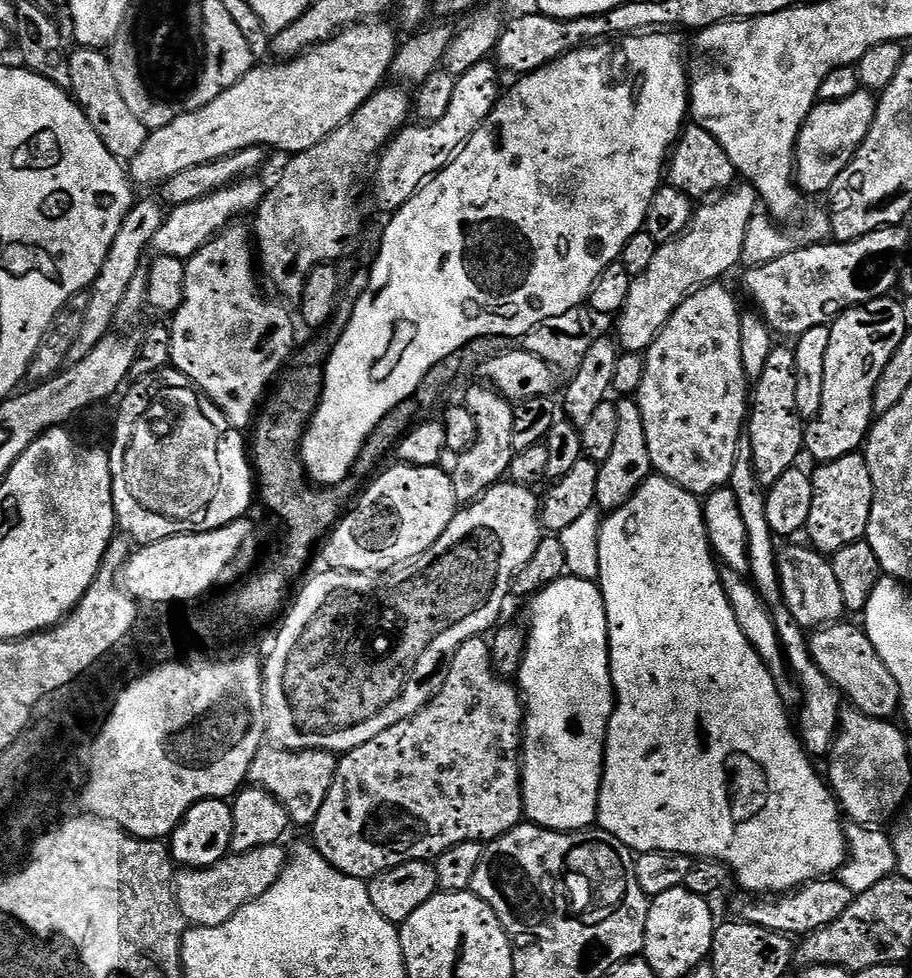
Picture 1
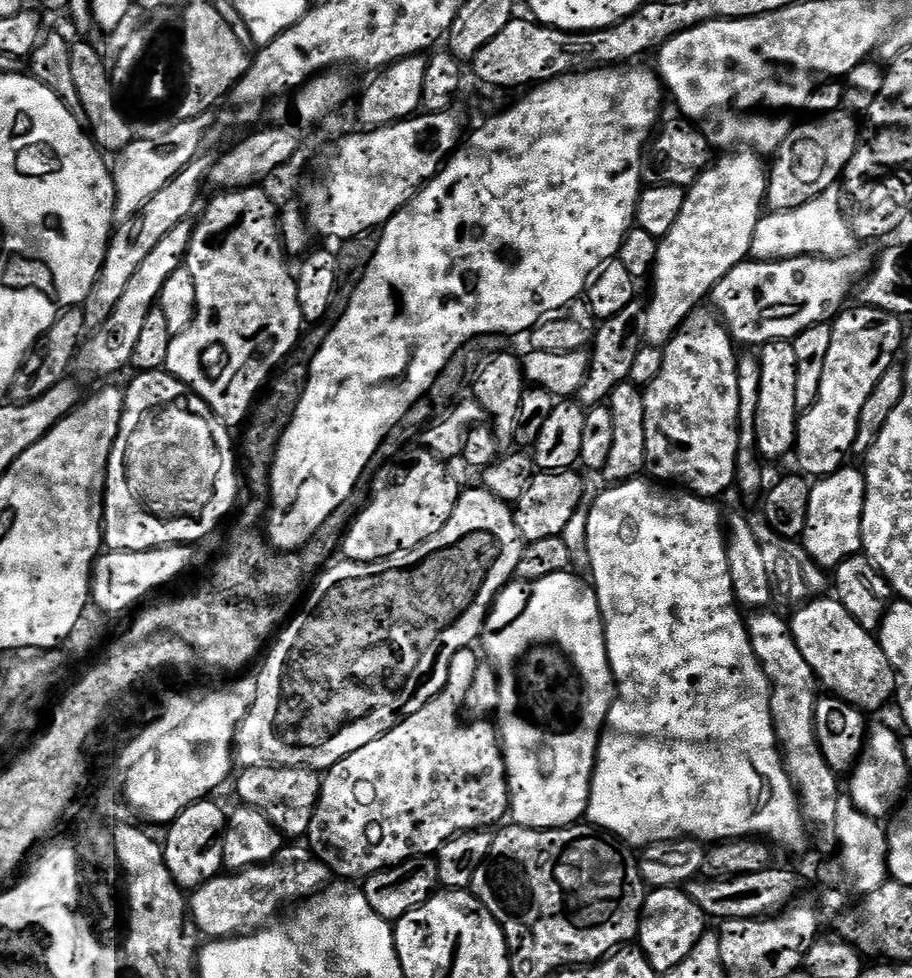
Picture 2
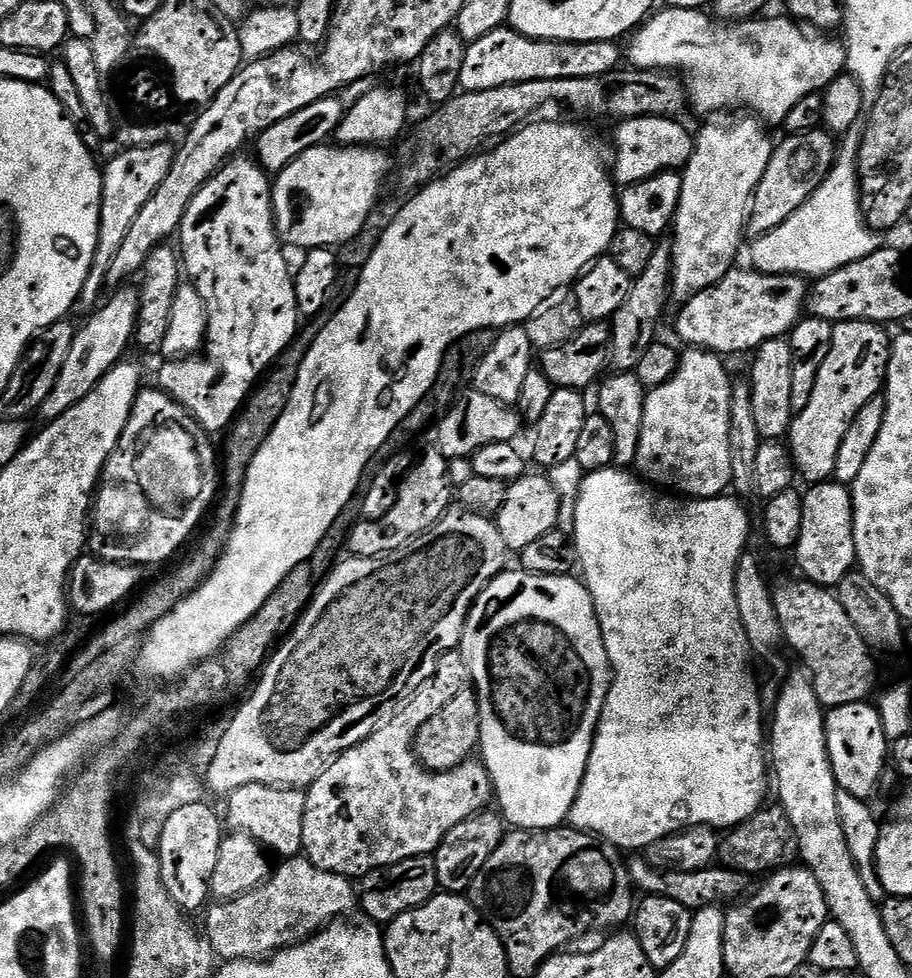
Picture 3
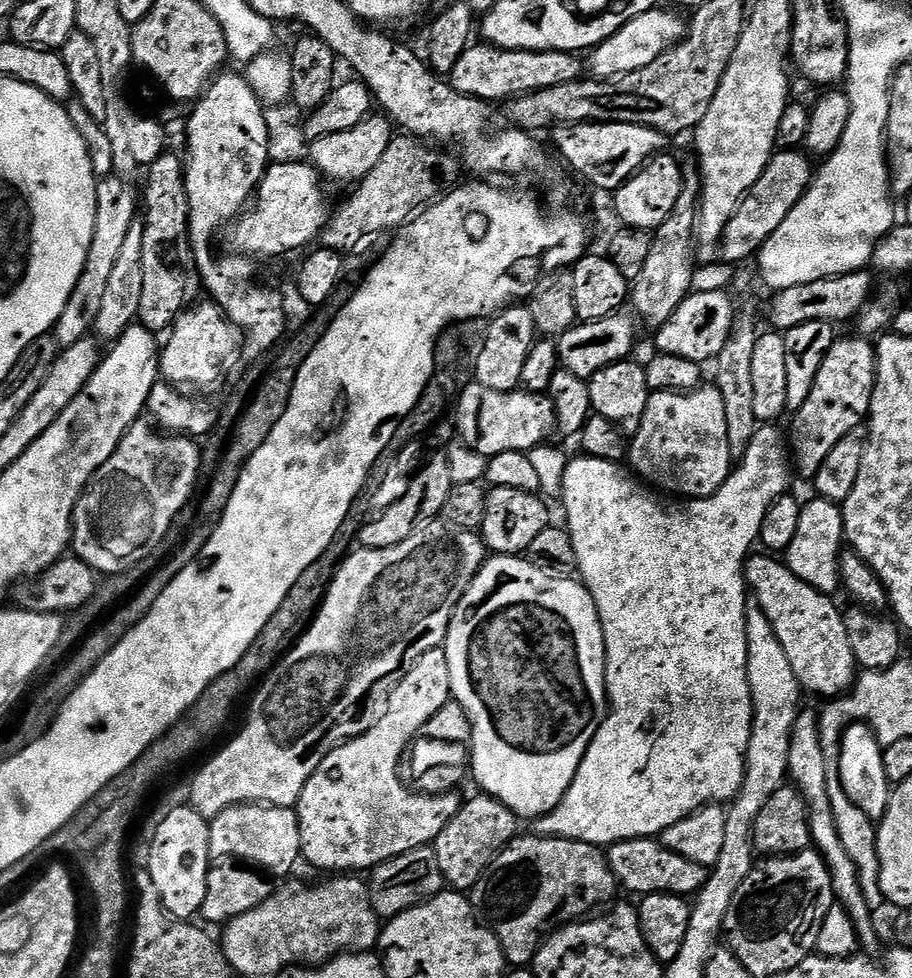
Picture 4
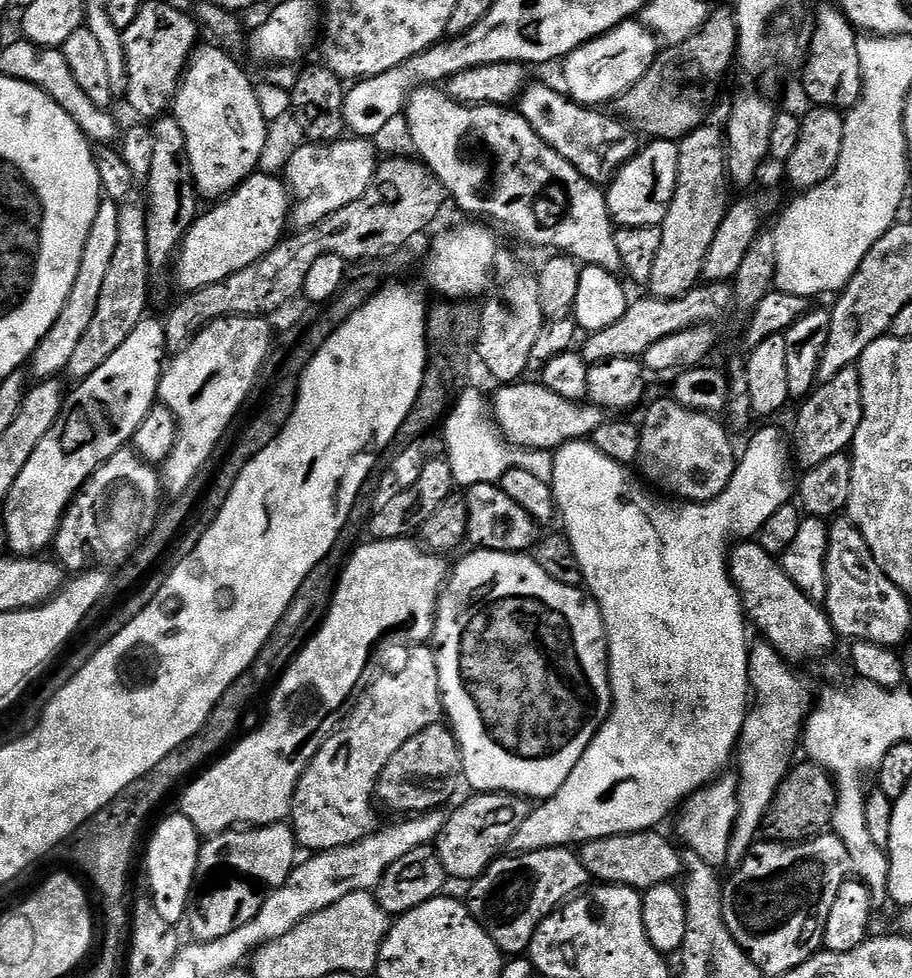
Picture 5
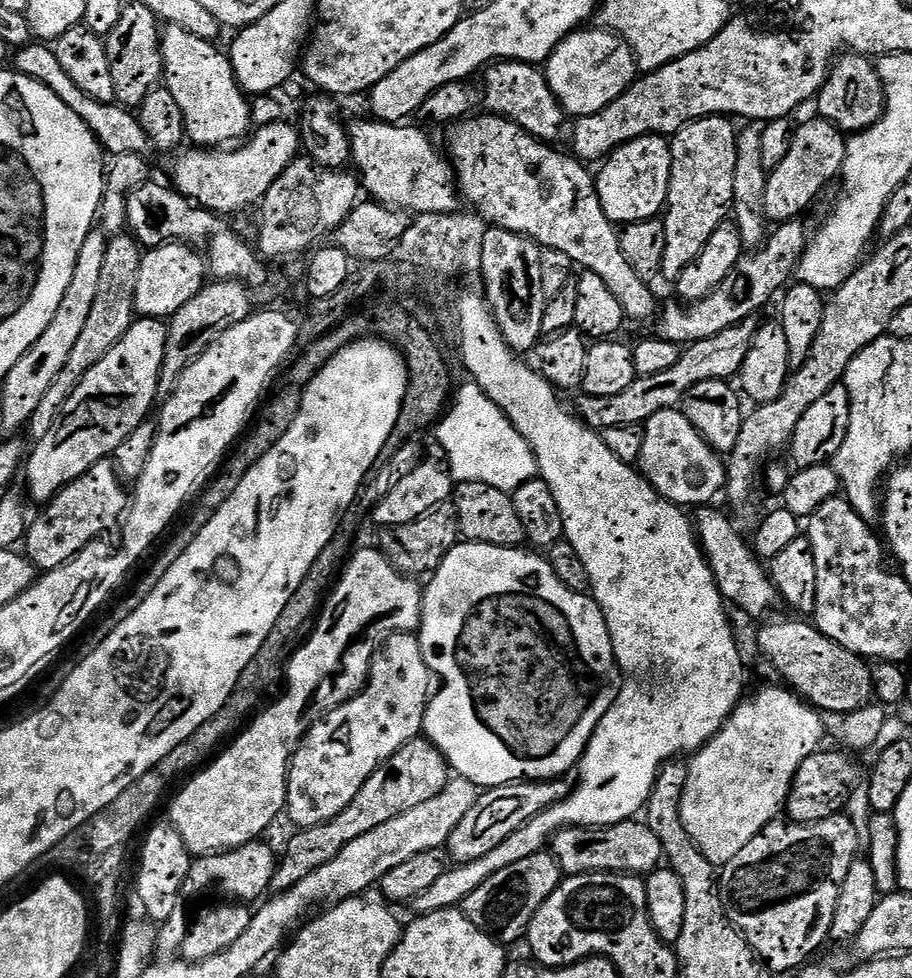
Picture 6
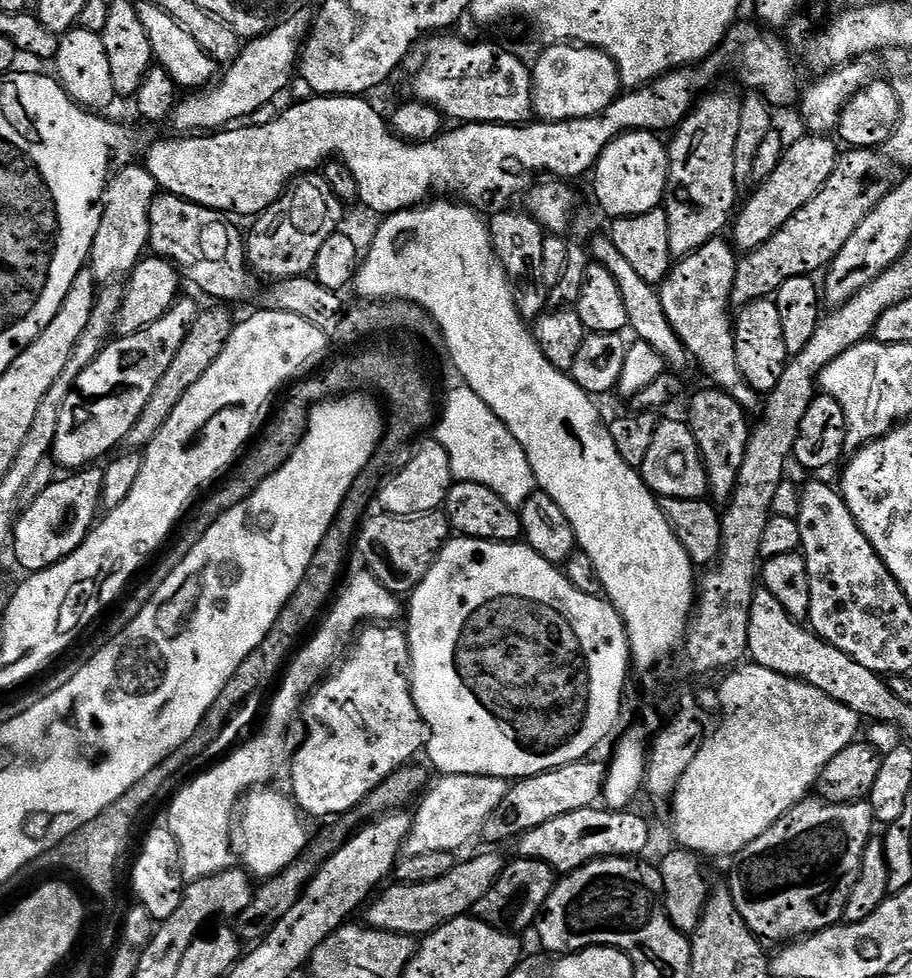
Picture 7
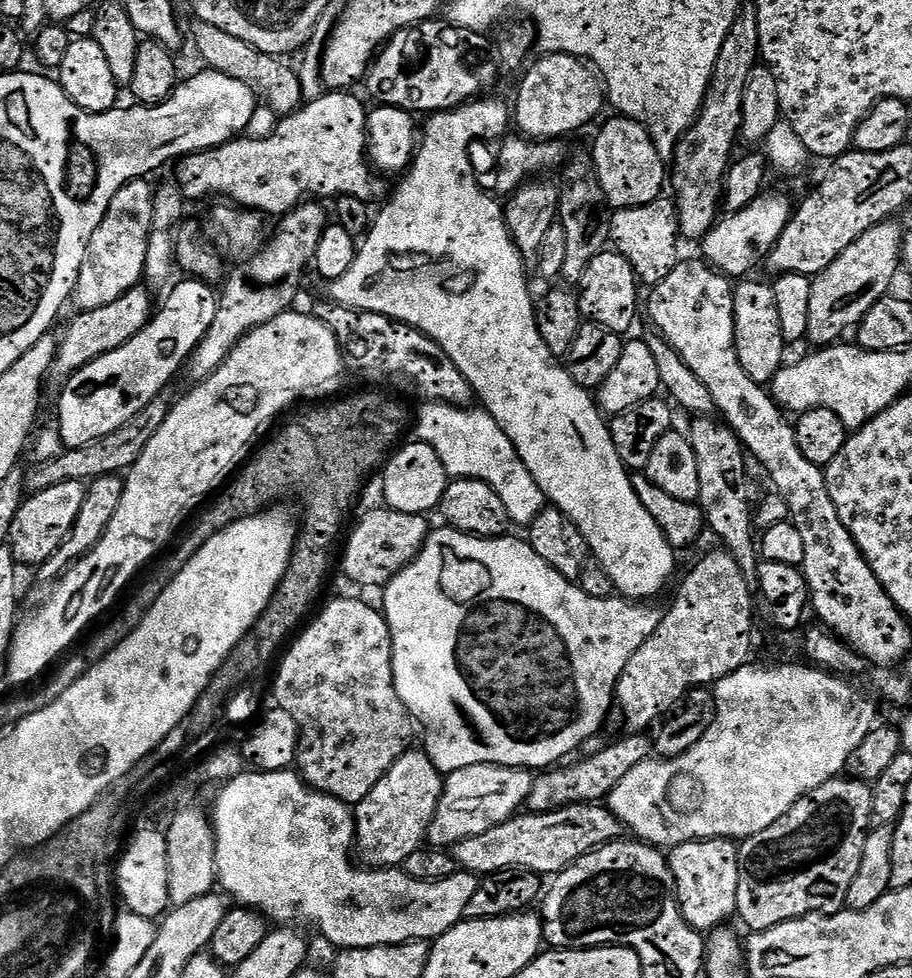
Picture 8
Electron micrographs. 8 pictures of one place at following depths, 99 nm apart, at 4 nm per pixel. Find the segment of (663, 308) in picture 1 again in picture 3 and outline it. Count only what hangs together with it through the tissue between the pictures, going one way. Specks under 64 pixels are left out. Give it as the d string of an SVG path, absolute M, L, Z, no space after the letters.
M748 118L752 120L740 120L737 124L708 124L699 133L695 133L694 139L696 149L690 158L690 162L682 170L682 194L678 202L678 210L676 211L676 219L670 229L671 246L672 246L672 273L671 273L671 291L670 296L673 301L677 300L677 305L682 306L690 298L694 298L702 290L706 290L710 286L714 286L727 274L733 271L736 255L740 252L740 243L746 240L746 225L748 223L748 210L752 207L752 195L756 192L756 187L762 182L762 174L766 174L766 166L770 166L770 158L774 147L774 140L764 133L765 125L759 119Z

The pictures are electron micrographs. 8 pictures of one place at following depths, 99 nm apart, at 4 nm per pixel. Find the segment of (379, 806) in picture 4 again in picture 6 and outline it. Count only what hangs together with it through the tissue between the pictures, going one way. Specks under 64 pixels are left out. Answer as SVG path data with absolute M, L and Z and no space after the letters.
M393 632L387 637L388 645L384 648L384 653L377 655L372 661L372 671L368 674L368 679L363 688L352 697L346 704L340 705L338 708L332 709L311 732L308 733L303 744L297 748L296 753L292 755L292 765L288 767L288 803L286 805L286 816L296 823L297 829L313 828L319 824L325 824L328 820L335 819L336 816L342 814L344 810L352 802L358 794L358 790L362 790L362 786L370 778L370 774L374 774L380 769L382 764L391 758L398 750L402 750L404 744L410 743L411 740L417 739L424 732L424 716L428 712L430 703L430 691L428 687L434 684L434 677L426 666L426 658L422 654L422 646L420 645L419 635L410 632Z

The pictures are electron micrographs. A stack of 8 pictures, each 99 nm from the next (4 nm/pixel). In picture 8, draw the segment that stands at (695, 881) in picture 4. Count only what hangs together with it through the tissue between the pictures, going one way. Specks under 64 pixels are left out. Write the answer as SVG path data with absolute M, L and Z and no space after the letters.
M600 802L595 804L567 804L564 808L554 808L551 812L529 811L528 816L524 815L512 816L506 822L486 830L486 834L468 836L462 842L453 844L450 851L457 865L463 871L474 872L481 878L507 868L525 868L537 874L545 874L544 872L555 874L561 872L563 868L569 868L575 860L590 854L595 848L600 848L604 844L613 844L622 836L620 819Z

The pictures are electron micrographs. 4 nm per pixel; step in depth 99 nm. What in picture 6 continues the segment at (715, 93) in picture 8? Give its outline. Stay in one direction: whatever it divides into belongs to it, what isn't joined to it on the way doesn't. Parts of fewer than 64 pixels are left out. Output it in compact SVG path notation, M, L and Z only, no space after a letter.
M703 116L671 137L672 169L668 202L662 213L666 226L666 254L661 277L675 282L690 262L702 254L710 234L729 219L734 198L734 162L738 162L738 128L727 116Z

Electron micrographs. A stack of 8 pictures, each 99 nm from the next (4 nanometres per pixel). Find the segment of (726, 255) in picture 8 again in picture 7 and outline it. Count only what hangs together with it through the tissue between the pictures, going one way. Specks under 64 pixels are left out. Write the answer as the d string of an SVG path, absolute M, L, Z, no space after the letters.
M804 134L801 140L793 144L791 141L784 149L784 157L778 162L778 170L762 181L757 187L760 189L745 204L743 201L730 228L735 247L752 252L765 244L786 222L790 222L790 218L794 218L794 214L798 214L798 210L802 210L802 206L806 206L806 202L810 202L818 190L822 190L826 178L834 174L838 159L836 148L837 141L824 134Z

